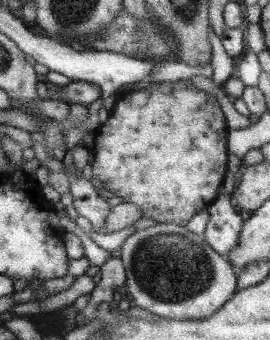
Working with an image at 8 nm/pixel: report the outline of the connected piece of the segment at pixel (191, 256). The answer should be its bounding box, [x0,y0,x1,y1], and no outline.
[120,222,236,320]

